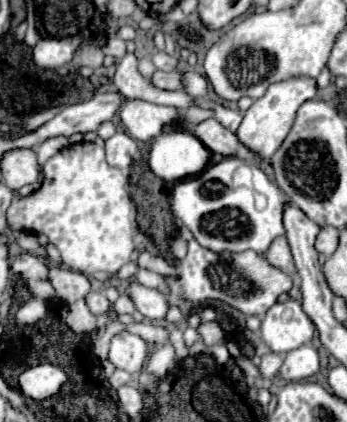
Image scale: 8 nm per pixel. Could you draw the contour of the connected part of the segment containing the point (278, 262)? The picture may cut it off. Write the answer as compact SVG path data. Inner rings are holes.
M278 237L272 245L270 245L270 249L268 249L268 253L266 253L266 259L268 259L268 263L272 263L272 267L276 267L276 269L280 269L280 271L284 271L284 273L294 273L294 263L292 263L292 253L290 253L290 247L288 247L288 241L286 241L286 237Z

